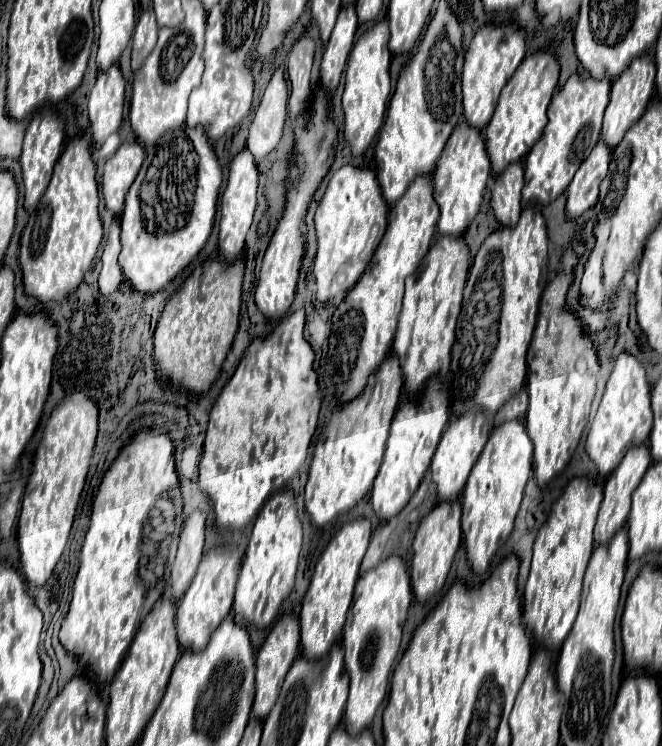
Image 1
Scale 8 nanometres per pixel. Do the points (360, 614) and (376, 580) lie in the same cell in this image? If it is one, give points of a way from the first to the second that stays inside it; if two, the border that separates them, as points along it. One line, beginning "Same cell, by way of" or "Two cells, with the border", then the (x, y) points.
Same cell, by way of (372, 598)

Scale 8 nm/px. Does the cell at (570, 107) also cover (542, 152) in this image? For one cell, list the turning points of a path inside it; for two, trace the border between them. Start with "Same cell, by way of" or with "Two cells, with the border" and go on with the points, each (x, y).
Same cell, by way of (575, 118), (564, 139)

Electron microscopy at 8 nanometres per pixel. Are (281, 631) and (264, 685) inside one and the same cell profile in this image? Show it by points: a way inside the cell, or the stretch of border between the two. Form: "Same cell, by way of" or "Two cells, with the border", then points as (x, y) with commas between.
Same cell, by way of (279, 647), (266, 677)

